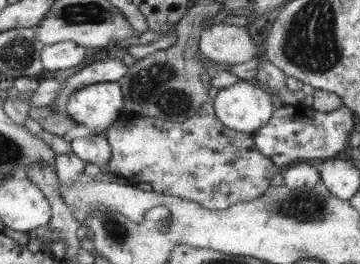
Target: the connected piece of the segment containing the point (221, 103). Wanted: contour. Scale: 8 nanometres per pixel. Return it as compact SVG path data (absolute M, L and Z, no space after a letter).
M241 79L220 89L212 103L225 127L249 134L266 126L276 110L269 93Z

